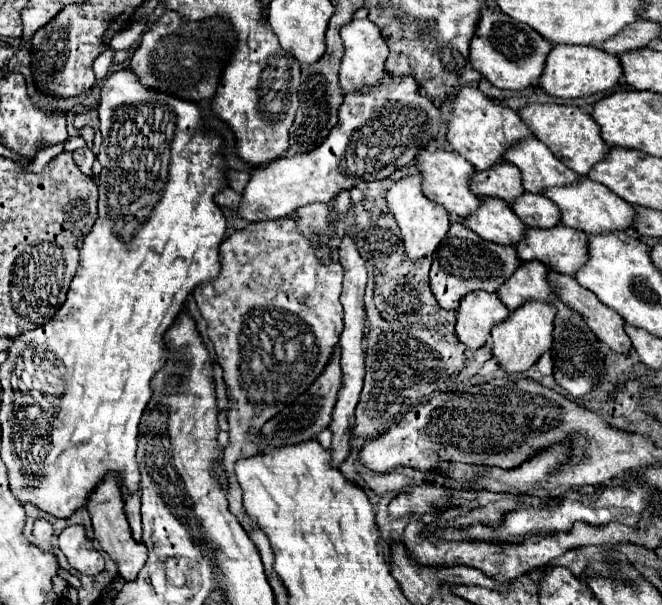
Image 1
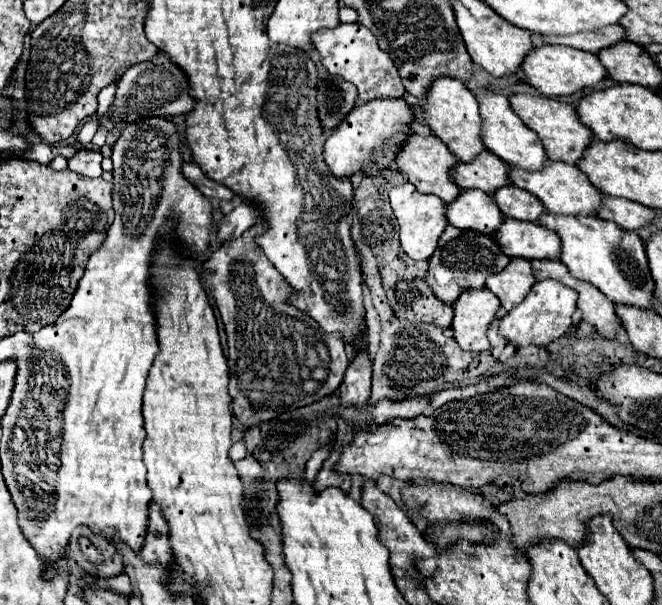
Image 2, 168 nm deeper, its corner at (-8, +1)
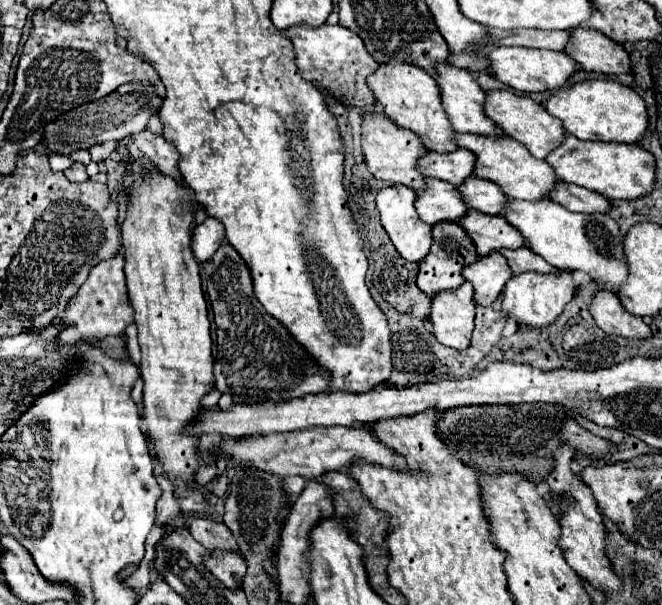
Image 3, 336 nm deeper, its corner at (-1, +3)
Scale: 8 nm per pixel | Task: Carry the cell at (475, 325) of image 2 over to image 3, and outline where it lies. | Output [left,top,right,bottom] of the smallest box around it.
[431,281,475,351]

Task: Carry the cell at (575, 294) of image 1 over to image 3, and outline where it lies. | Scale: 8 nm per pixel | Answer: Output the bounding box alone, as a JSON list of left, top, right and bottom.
[501,247,555,275]

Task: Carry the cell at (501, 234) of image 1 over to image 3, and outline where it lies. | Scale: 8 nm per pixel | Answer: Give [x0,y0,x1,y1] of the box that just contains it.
[417,179,469,225]

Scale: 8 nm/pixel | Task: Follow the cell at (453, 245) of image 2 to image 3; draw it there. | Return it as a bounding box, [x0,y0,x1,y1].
[417,221,479,297]

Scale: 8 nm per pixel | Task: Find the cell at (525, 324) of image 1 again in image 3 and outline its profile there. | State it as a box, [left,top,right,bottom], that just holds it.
[503,271,575,327]

